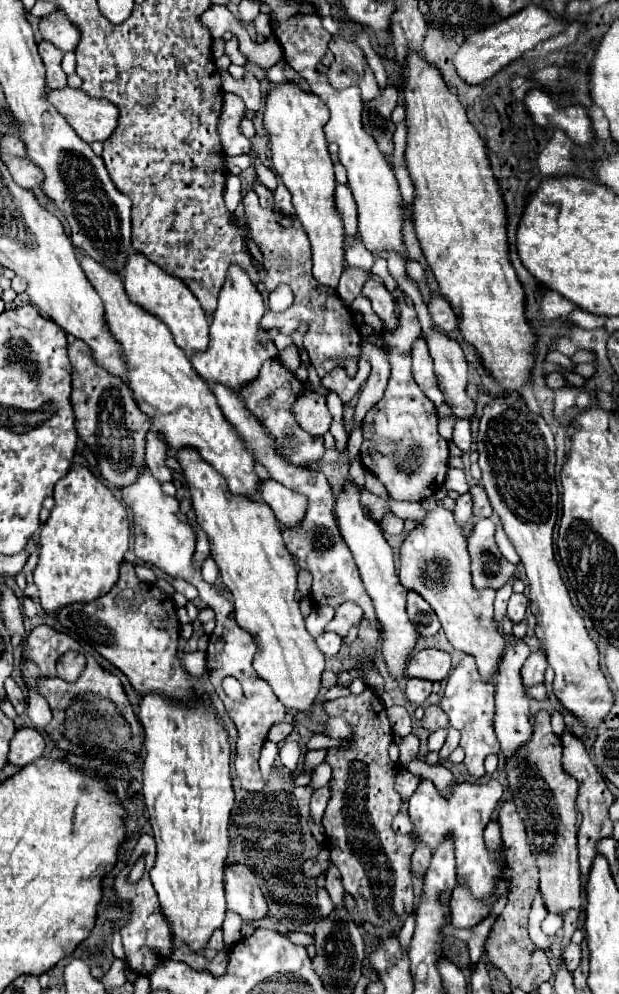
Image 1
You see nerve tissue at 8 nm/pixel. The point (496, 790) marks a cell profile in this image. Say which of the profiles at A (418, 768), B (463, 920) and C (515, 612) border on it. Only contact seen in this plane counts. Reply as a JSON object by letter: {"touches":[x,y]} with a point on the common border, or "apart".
{"A":{"touches":[436,788]},"B":{"touches":[470,890]},"C":"apart"}

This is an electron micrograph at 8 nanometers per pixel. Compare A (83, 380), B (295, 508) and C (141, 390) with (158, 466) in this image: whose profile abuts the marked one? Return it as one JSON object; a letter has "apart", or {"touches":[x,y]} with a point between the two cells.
{"A":{"touches":[145,448]},"B":"apart","C":{"touches":[160,437]}}

